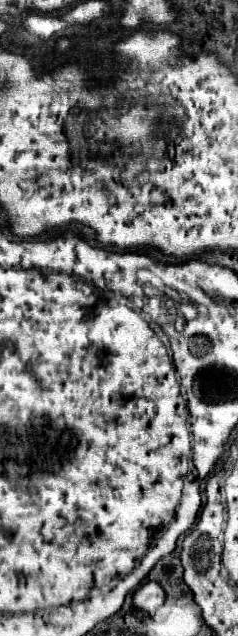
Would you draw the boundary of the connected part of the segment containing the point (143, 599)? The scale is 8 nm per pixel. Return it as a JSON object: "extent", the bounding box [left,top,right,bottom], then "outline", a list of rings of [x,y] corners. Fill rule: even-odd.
{"extent":[134,581,166,615],"outline":[[[156,581],[144,583],[144,585],[134,593],[134,605],[136,605],[138,609],[148,611],[150,615],[154,615],[154,611],[164,603],[164,599],[166,599],[166,593],[164,593],[164,589],[162,589]]]}

